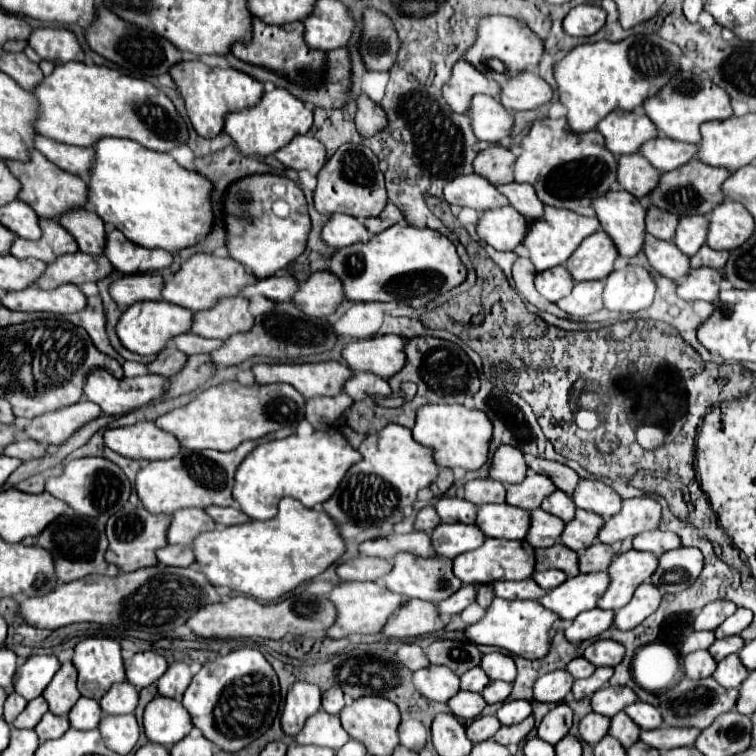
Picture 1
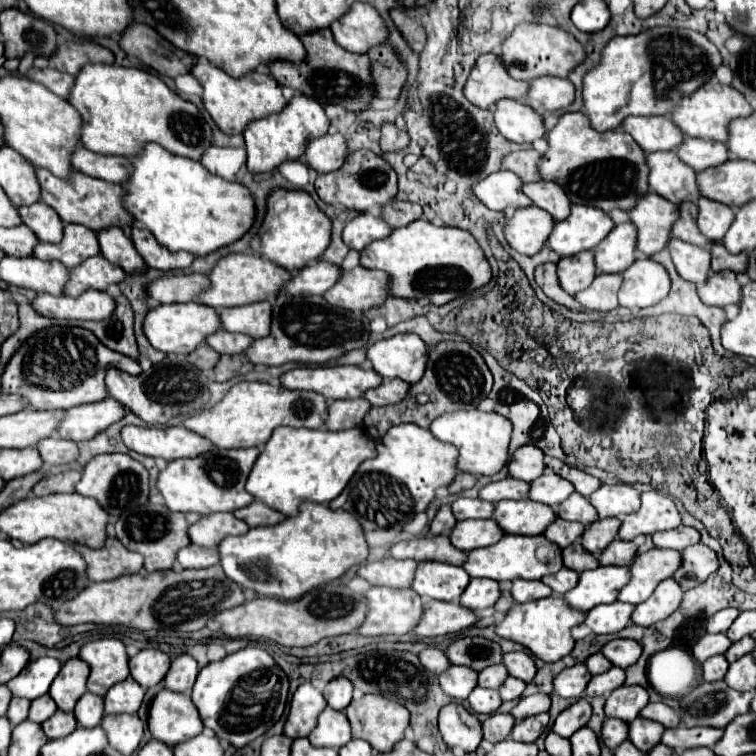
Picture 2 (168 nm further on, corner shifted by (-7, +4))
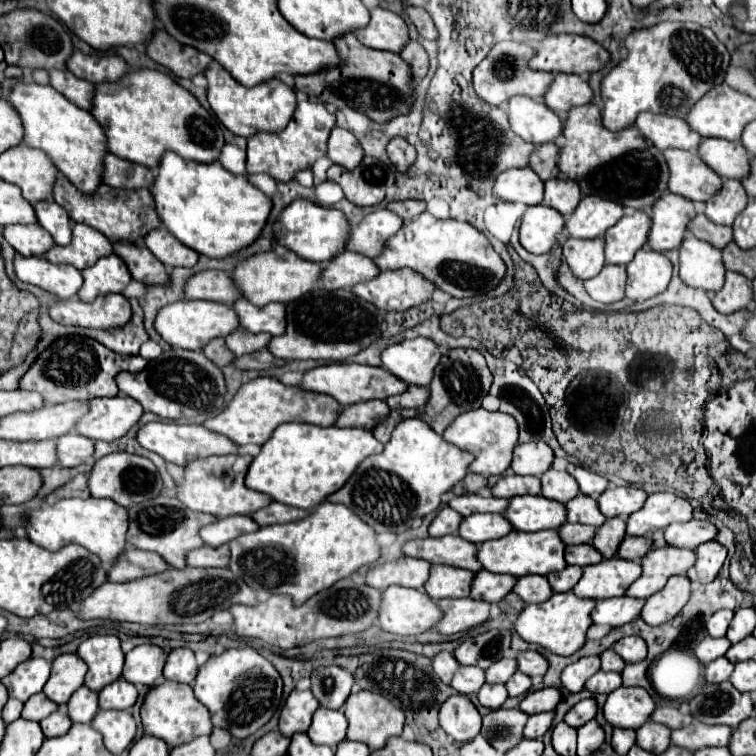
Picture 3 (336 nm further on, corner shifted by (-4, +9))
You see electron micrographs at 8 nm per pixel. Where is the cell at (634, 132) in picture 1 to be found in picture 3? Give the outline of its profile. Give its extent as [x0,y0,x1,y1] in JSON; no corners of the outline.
[636,113,702,151]

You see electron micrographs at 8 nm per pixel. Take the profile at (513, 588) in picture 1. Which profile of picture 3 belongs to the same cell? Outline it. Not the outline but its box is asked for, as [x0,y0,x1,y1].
[512,575,554,603]

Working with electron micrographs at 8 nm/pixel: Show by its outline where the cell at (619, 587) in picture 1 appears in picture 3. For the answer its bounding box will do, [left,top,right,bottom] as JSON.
[628,547,696,599]

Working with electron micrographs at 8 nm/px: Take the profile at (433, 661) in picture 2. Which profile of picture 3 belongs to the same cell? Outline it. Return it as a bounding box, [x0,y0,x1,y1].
[432,651,458,683]

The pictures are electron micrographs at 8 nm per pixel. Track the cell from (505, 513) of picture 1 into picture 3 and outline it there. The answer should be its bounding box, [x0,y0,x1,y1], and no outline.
[504,495,564,531]

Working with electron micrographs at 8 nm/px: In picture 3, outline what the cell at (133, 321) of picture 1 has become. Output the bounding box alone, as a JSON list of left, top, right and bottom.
[154,301,238,349]

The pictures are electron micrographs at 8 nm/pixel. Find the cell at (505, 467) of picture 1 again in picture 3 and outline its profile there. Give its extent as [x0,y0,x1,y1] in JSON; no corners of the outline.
[510,441,554,477]

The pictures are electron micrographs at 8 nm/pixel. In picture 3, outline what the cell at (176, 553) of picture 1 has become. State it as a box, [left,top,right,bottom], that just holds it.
[186,545,230,567]

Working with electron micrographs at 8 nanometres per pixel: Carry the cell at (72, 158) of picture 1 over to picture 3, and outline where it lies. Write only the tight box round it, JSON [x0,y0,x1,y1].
[102,155,154,189]

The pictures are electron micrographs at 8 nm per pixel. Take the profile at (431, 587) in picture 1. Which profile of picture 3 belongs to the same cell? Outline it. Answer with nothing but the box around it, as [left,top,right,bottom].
[424,565,474,601]

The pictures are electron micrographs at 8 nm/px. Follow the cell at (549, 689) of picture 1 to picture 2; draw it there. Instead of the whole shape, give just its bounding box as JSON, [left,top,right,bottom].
[553,664,591,698]

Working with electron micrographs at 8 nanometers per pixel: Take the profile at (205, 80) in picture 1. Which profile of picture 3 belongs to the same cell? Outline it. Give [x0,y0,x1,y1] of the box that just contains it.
[204,61,296,137]

